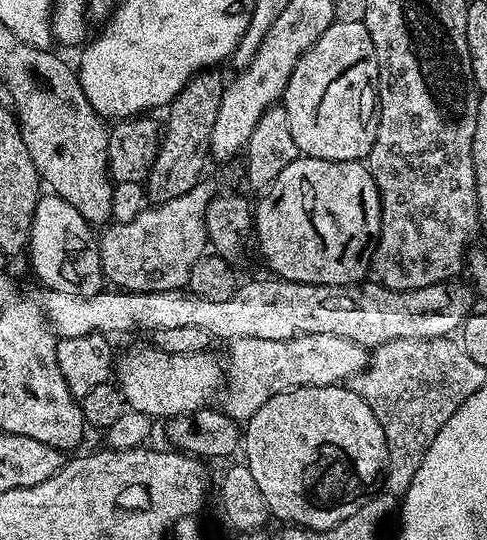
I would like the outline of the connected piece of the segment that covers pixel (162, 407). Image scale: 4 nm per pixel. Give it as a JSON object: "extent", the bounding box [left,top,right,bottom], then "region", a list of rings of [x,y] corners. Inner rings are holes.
{"extent":[115,344,223,420],"region":[[[146,344],[138,350],[129,350],[125,355],[118,357],[115,362],[115,382],[121,387],[121,394],[125,398],[126,407],[140,414],[146,414],[151,420],[168,420],[180,414],[190,414],[196,410],[206,409],[213,398],[213,389],[218,389],[223,378],[223,362],[213,355],[213,352],[204,354],[188,354],[175,356],[163,352],[159,347]]]}

